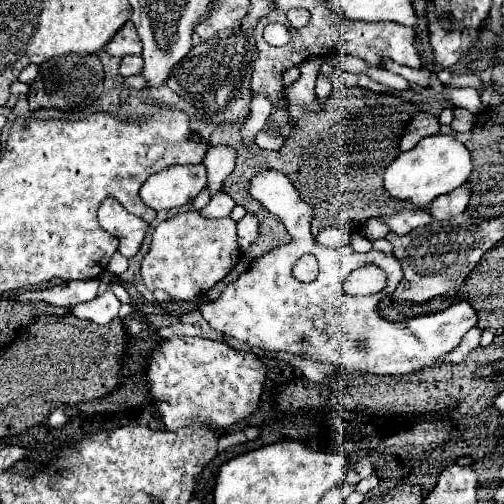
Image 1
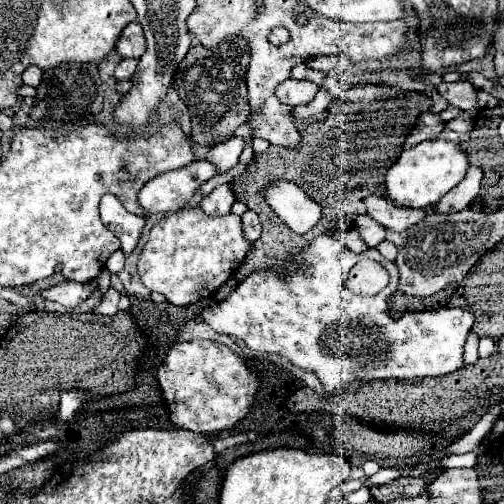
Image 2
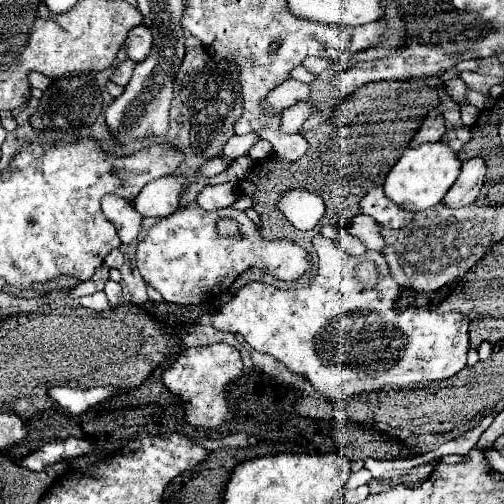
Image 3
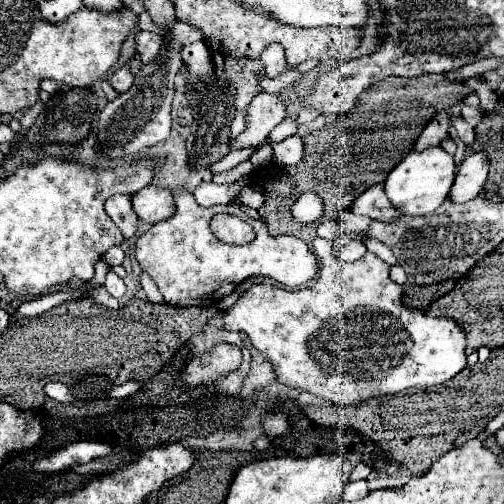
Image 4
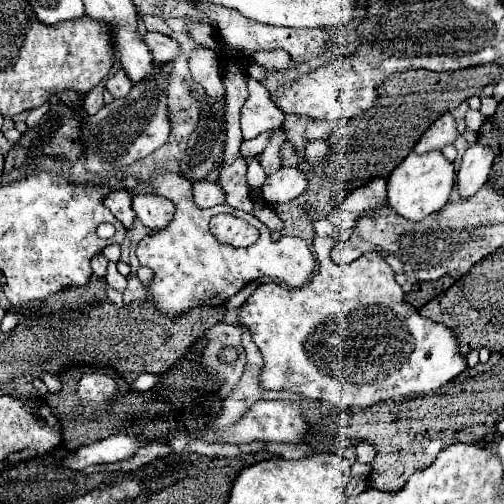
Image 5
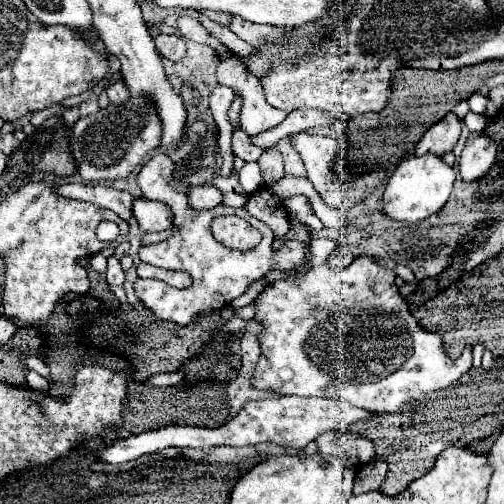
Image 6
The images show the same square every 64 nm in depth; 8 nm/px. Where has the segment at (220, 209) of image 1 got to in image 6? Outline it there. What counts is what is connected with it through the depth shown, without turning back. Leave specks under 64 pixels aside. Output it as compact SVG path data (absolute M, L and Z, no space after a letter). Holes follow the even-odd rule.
M204 184L204 186L192 186L188 192L188 202L192 208L196 210L204 210L204 208L214 208L222 202L222 192L218 188L214 188L212 184Z

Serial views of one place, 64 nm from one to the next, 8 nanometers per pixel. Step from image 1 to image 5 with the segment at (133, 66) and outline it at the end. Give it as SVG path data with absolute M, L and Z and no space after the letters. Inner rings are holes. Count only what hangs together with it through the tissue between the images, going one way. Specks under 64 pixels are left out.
M118 70L112 78L108 78L106 88L110 90L110 94L112 94L114 98L120 98L120 96L126 96L126 94L130 92L132 82L130 82L130 78L126 76L124 70Z

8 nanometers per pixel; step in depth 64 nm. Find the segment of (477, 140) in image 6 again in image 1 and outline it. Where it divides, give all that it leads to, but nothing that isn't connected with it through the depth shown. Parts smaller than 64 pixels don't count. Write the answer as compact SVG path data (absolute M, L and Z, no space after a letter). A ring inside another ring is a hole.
M464 184L464 186L452 190L452 192L444 194L444 196L438 196L430 204L428 212L432 214L434 220L450 220L450 218L456 218L458 214L462 214L466 210L466 204L468 204L470 196L472 196L472 190L468 188L468 184Z

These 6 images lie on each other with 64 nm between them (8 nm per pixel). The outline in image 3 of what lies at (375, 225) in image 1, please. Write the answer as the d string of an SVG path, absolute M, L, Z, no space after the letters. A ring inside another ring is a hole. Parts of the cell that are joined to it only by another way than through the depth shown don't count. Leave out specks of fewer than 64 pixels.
M364 214L354 216L350 220L348 232L352 236L360 238L368 250L382 250L384 248L384 238L380 236L380 226L370 216L364 216Z

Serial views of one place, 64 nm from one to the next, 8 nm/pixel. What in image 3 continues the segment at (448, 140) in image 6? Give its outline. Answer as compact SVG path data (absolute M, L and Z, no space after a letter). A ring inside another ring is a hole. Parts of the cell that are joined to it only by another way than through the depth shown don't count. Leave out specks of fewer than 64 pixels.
M430 110L424 116L424 124L420 126L420 130L414 134L414 138L410 140L408 148L416 148L424 142L438 142L442 138L442 134L446 132L446 120L442 118L442 114L438 110Z

